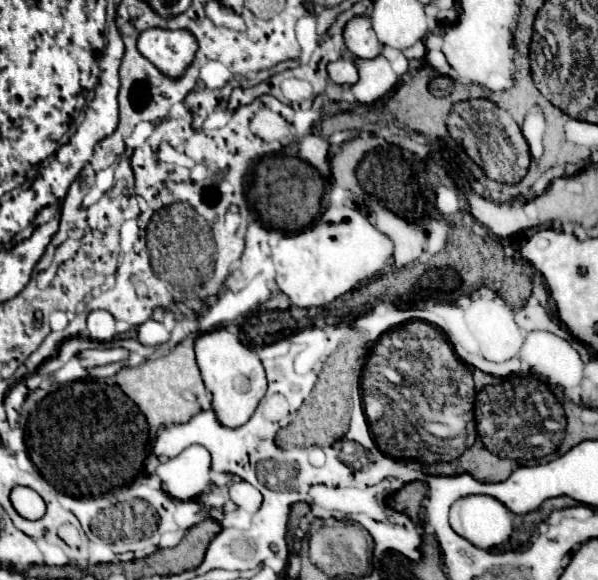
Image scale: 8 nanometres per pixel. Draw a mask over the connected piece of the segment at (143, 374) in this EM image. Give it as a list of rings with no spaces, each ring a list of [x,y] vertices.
[[[185,338],[163,358],[147,360],[135,368],[123,368],[113,376],[115,384],[139,406],[151,432],[157,432],[159,426],[167,424],[183,424],[191,420],[195,414],[211,408],[211,394],[205,390],[199,368],[195,364],[195,352],[191,348],[191,338]]]

